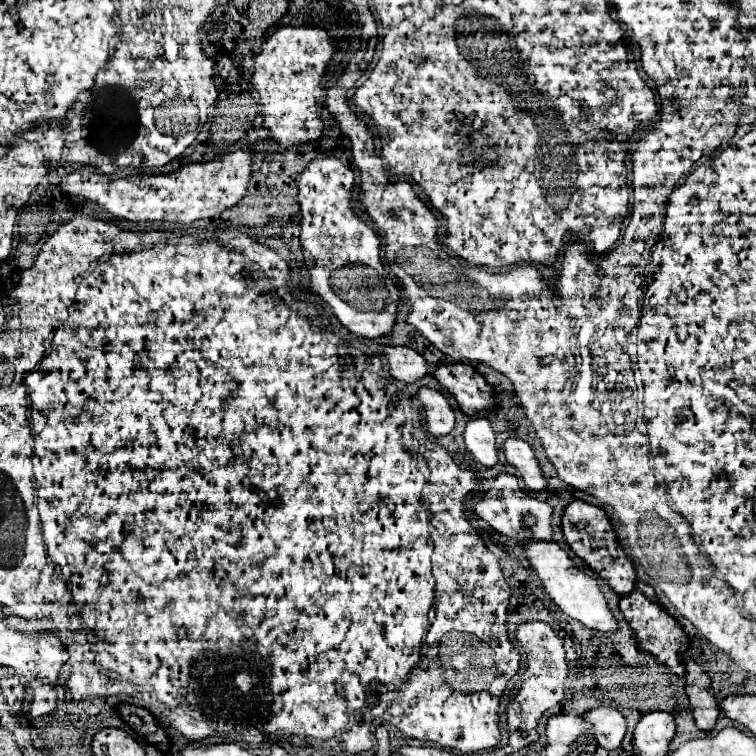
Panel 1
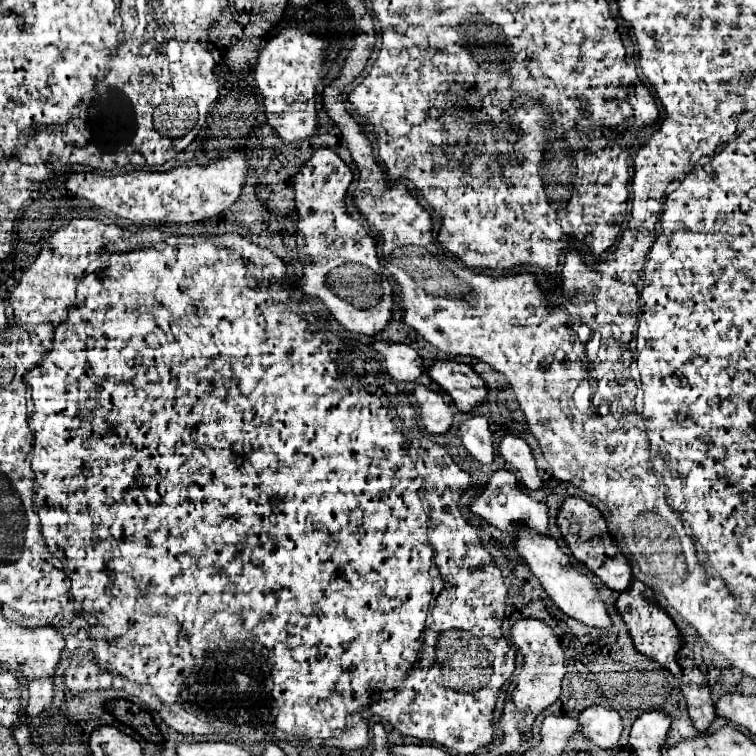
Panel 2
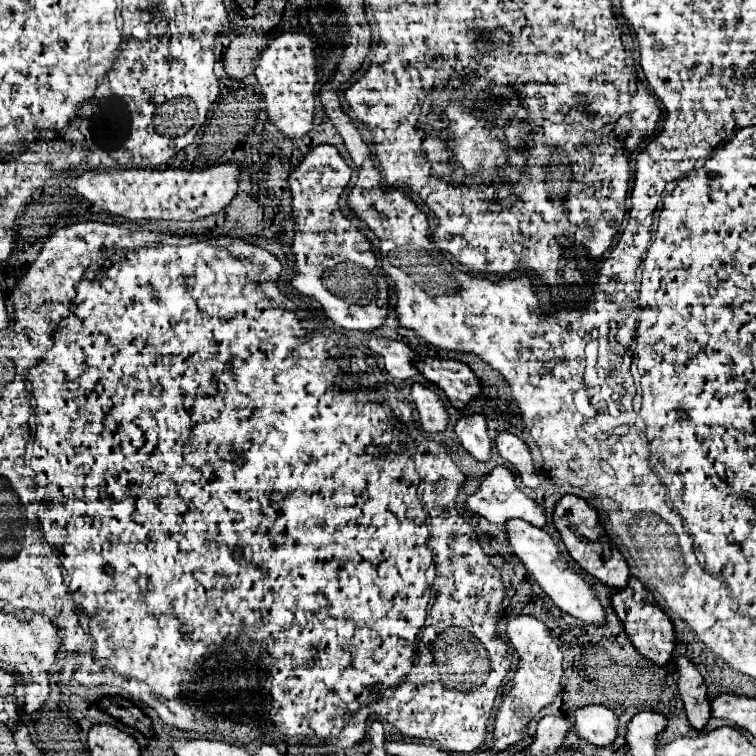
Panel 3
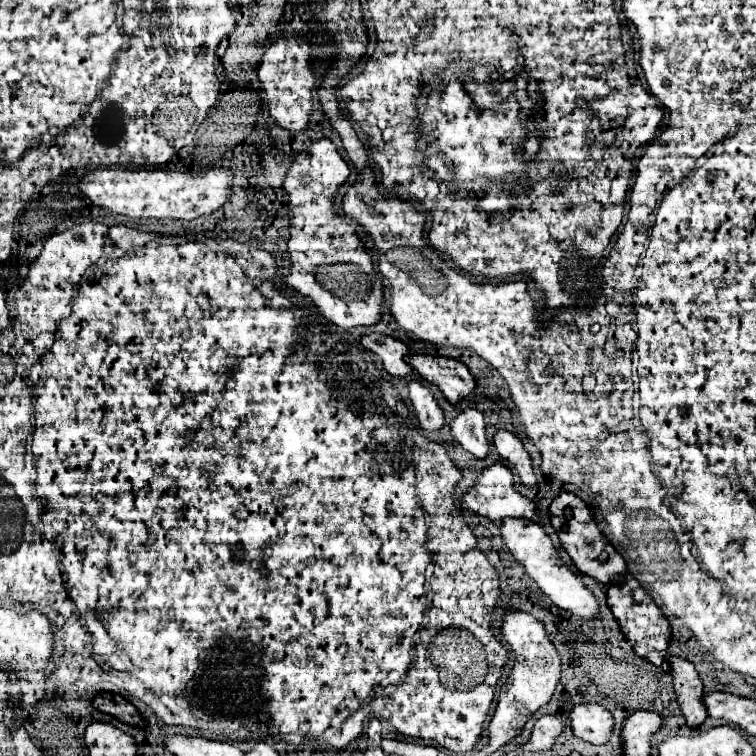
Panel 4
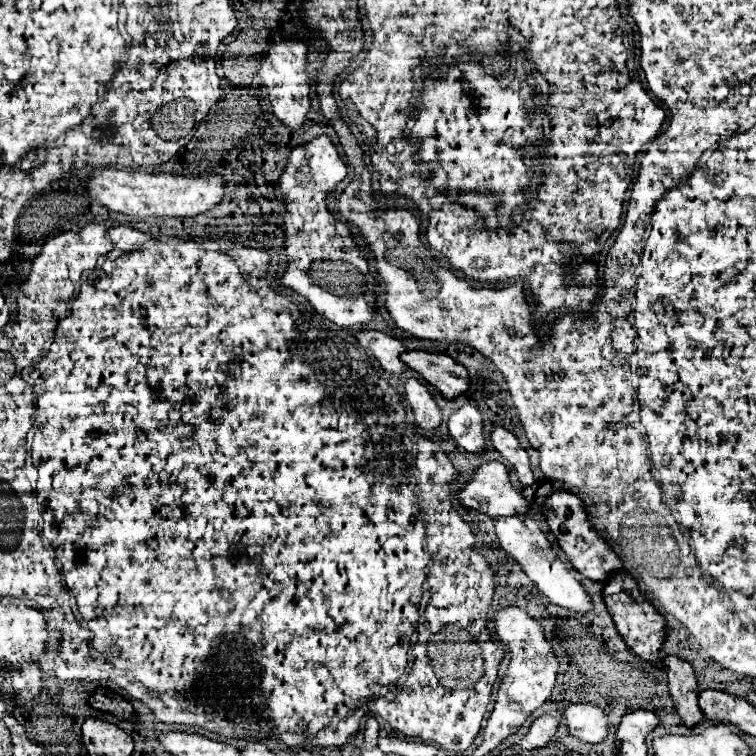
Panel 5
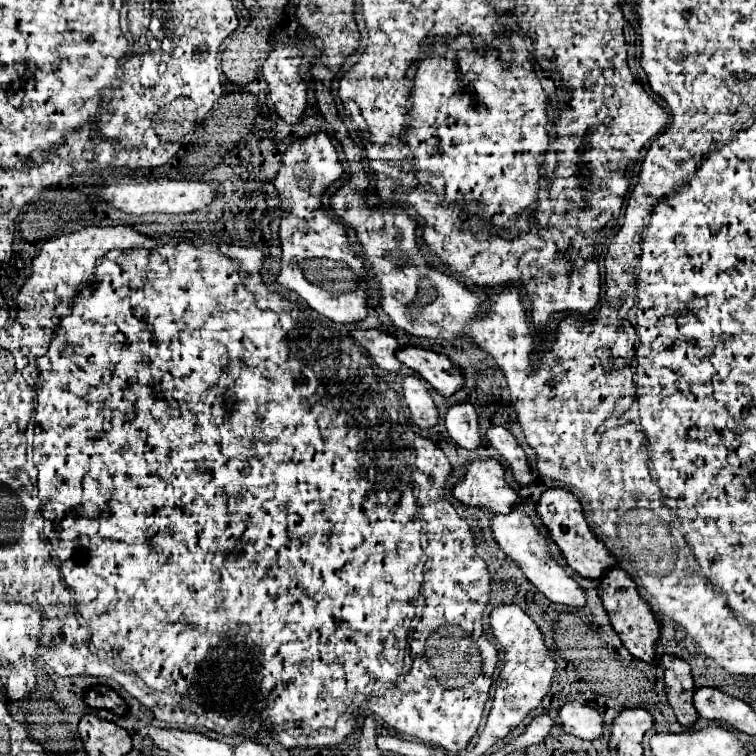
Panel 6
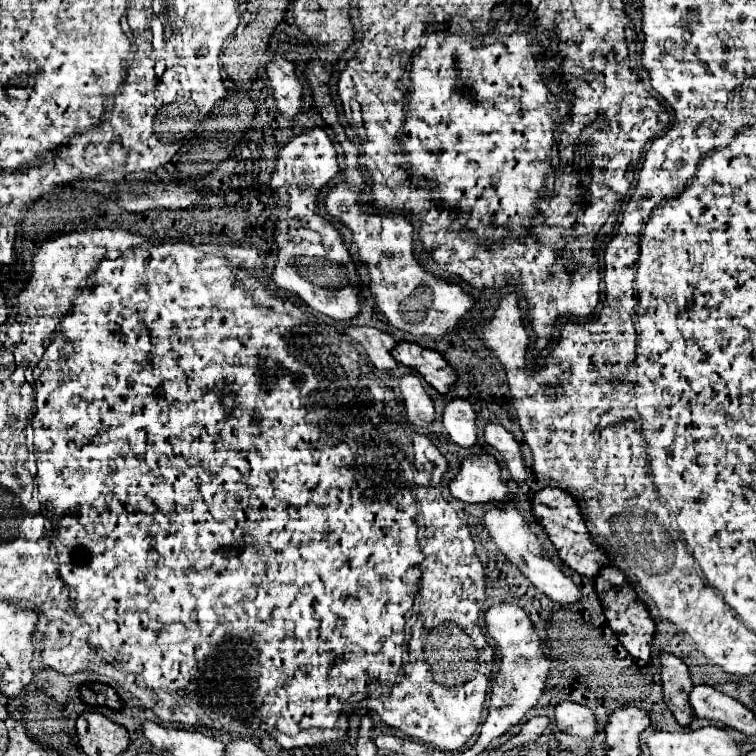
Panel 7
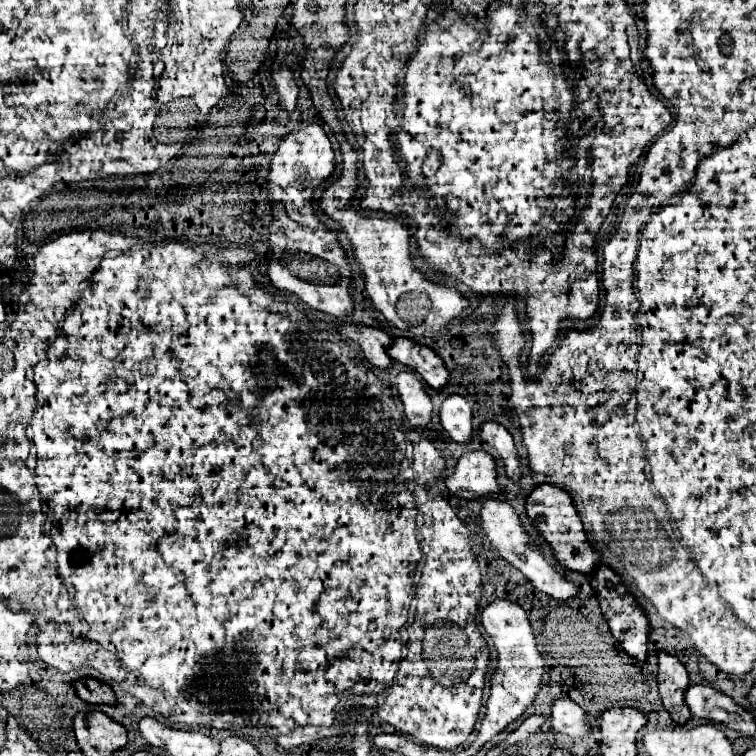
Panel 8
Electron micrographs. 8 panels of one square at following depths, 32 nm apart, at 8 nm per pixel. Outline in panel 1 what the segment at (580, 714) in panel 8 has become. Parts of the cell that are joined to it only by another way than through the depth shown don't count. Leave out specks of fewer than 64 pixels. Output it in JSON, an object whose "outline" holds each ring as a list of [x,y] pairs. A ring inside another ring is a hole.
{"outline":[[[598,706],[584,712],[582,720],[592,724],[592,736],[600,748],[616,750],[620,746],[626,732],[626,720],[618,710]]]}

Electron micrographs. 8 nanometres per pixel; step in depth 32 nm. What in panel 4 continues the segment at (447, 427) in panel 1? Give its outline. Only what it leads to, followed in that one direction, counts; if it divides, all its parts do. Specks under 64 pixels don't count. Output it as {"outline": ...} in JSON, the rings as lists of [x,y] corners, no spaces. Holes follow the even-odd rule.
{"outline":[[[410,380],[408,382],[408,396],[414,408],[414,414],[418,418],[420,428],[424,430],[440,430],[444,424],[444,414],[442,408],[438,406],[438,402],[434,400],[432,392],[418,380]]]}

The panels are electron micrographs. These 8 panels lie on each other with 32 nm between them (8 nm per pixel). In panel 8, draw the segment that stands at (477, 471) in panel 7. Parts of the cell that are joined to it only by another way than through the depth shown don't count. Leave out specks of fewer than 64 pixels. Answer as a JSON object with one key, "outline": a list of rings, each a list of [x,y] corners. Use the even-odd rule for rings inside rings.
{"outline":[[[484,450],[464,452],[464,456],[456,462],[454,472],[444,482],[450,494],[466,500],[500,490],[496,484],[494,458]]]}

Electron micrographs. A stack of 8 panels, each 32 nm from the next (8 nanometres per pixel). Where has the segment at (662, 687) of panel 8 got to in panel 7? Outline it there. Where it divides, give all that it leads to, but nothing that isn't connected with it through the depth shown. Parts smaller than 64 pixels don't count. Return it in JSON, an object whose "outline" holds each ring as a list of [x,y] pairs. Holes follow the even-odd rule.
{"outline":[[[660,654],[660,664],[662,664],[660,678],[662,678],[664,704],[672,710],[680,726],[688,726],[694,718],[692,708],[688,704],[688,688],[692,688],[690,672],[686,664],[672,654]]]}

